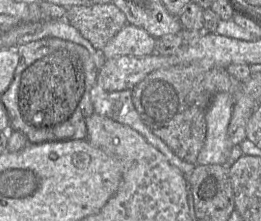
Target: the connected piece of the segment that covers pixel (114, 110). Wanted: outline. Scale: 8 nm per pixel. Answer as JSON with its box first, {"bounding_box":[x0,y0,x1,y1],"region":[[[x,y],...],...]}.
{"bounding_box":[91,85,198,176],"region":[[[95,85],[91,89],[94,113],[124,124],[141,134],[147,142],[161,151],[169,163],[184,175],[190,176],[198,164],[191,164],[173,153],[173,151],[141,121],[132,100],[132,90],[107,92]]]}

